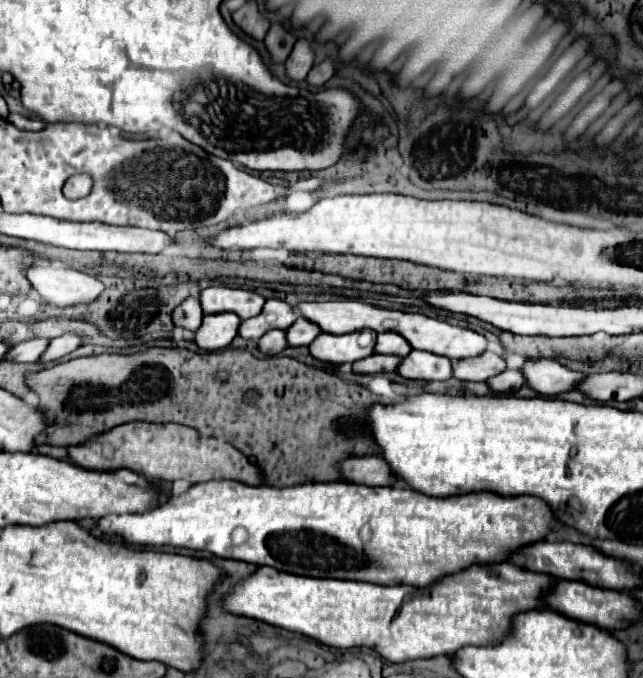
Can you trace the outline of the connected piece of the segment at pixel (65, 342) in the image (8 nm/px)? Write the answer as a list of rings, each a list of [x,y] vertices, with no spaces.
[[[75,333],[69,335],[61,335],[57,339],[51,339],[47,349],[43,351],[43,355],[39,357],[39,363],[47,363],[47,361],[55,361],[67,353],[71,353],[73,349],[77,349],[81,345],[81,339]]]

